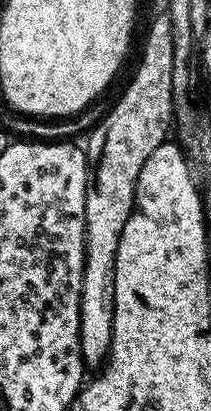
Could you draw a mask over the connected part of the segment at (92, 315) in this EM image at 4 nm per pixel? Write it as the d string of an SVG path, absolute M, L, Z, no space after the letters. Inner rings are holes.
M162 16L150 26L150 31L146 34L146 43L142 46L142 59L138 62L138 67L134 70L134 75L130 78L130 83L126 86L126 91L118 98L118 103L114 107L107 109L105 114L96 126L89 131L90 143L85 143L84 149L88 159L88 181L86 184L86 199L84 200L84 224L86 225L86 255L84 256L84 280L80 288L80 352L82 361L87 367L95 366L101 368L105 366L107 358L110 356L110 345L114 335L114 301L116 300L116 252L120 248L120 236L124 232L124 224L128 224L130 214L134 211L134 197L136 196L136 180L140 180L140 168L144 168L144 163L148 161L148 156L160 148L160 144L167 141L166 134L172 130L174 116L174 97L172 96L172 56L174 55L174 41L172 40L172 24L169 17Z

